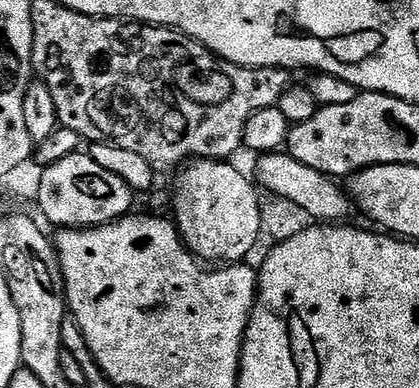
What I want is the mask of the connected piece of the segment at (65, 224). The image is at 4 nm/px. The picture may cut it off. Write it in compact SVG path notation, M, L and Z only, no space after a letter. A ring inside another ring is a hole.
M85 151L73 152L68 158L56 162L43 170L40 192L36 201L36 208L43 212L47 225L58 224L59 229L63 228L99 228L102 224L111 224L113 220L121 220L123 216L131 211L130 208L136 200L136 194L124 182L124 178L116 178L104 170Z

